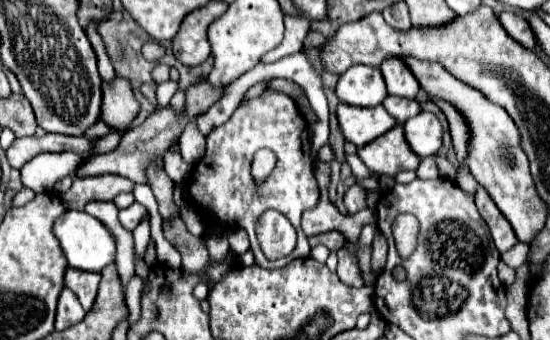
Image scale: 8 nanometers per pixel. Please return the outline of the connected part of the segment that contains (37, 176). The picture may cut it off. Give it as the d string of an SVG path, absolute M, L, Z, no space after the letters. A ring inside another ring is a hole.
M73 152L37 154L37 158L21 168L21 182L35 192L51 192L61 178L77 176L77 170L83 166L83 162L85 156Z

